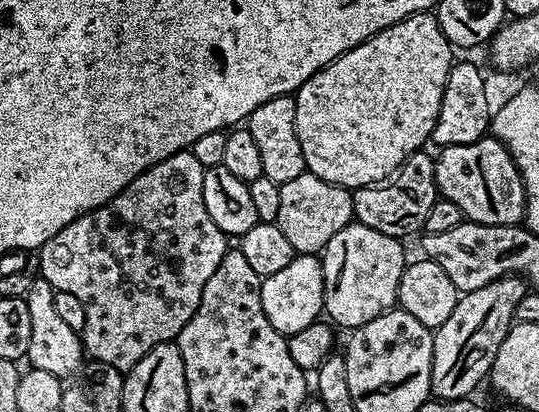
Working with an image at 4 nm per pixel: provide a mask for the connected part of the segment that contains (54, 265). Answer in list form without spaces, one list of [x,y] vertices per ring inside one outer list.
[[[190,149],[177,152],[157,164],[153,164],[137,180],[133,180],[113,200],[109,200],[100,210],[90,210],[88,214],[82,214],[73,224],[61,228],[57,236],[50,238],[45,245],[39,247],[37,253],[39,256],[39,272],[47,283],[56,291],[69,292],[70,295],[77,296],[81,300],[81,305],[85,310],[85,324],[81,333],[83,339],[83,349],[94,361],[104,362],[113,368],[121,371],[129,371],[139,363],[142,358],[157,344],[162,342],[175,342],[179,337],[181,328],[189,324],[189,320],[197,312],[201,304],[201,292],[205,292],[205,284],[209,284],[209,276],[217,272],[217,264],[227,254],[229,249],[229,238],[213,224],[213,219],[205,208],[205,188],[203,187],[203,171],[205,167],[197,160],[197,156],[191,154]]]

